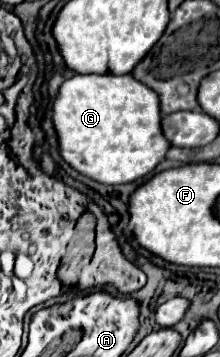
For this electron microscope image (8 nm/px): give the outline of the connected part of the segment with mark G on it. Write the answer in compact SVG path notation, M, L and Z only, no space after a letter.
M76 74L74 78L66 80L62 86L60 86L60 92L58 92L58 98L54 102L54 126L56 126L56 132L58 132L58 140L60 140L60 154L62 158L72 166L76 168L80 174L88 176L88 178L94 178L102 184L130 184L132 180L142 180L146 178L148 174L154 174L154 168L164 162L168 150L172 148L172 144L166 140L164 132L162 132L162 114L160 114L160 96L158 92L154 92L150 86L146 86L144 82L136 80L134 76L126 74L126 76L116 76L116 74Z

